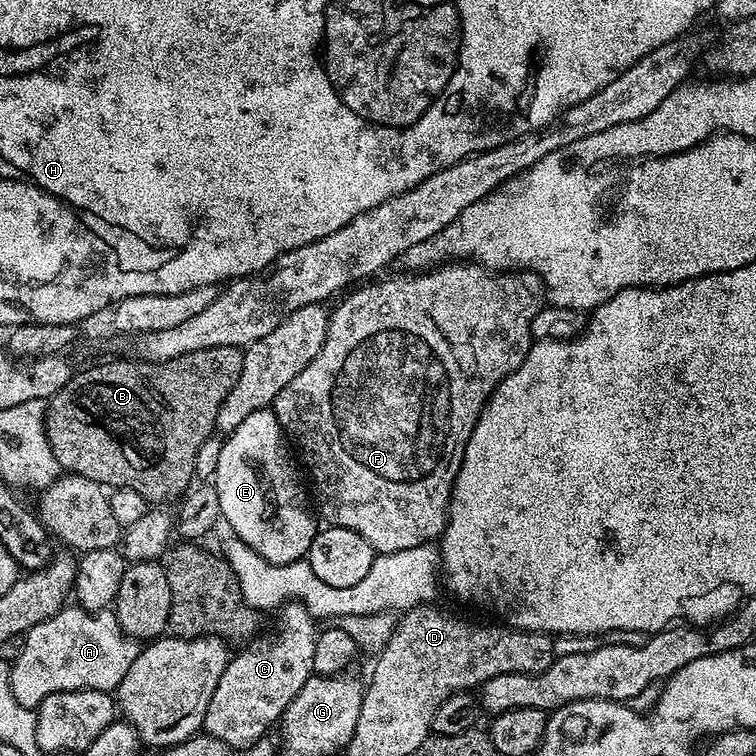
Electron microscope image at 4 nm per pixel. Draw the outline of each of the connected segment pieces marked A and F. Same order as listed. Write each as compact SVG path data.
M65 606L58 614L46 618L46 622L38 622L38 626L24 633L20 653L10 664L10 694L22 706L35 710L50 694L59 692L89 688L115 693L130 666L134 666L141 647L141 641L122 630L115 611L88 612L79 606Z
M445 262L419 274L408 275L412 276L377 279L349 291L352 293L336 309L331 309L326 342L322 342L318 358L314 358L314 362L310 362L310 366L306 366L306 370L302 370L302 374L298 374L298 378L294 378L294 382L290 382L290 386L286 386L282 394L278 394L274 405L281 428L294 444L296 439L300 456L308 467L319 519L333 528L345 528L354 530L354 534L362 534L362 538L370 542L373 552L377 554L422 546L443 536L444 528L448 524L448 504L452 500L452 487L462 466L466 442L470 442L470 434L474 434L474 426L482 414L484 403L509 374L522 366L526 354L532 349L534 339L531 322L542 307L540 278L536 273L527 270L489 270L479 262Z

